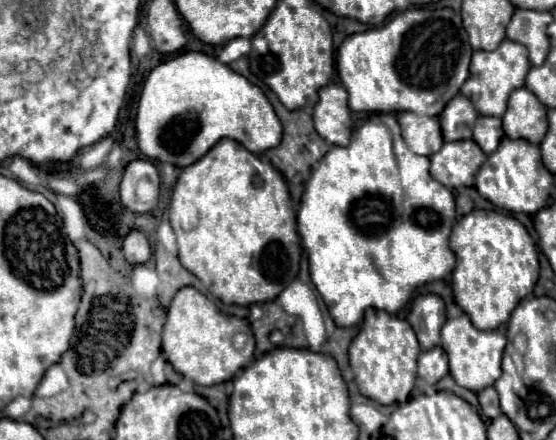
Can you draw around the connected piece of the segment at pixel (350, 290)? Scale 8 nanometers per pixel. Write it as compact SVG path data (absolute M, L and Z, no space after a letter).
M401 112L372 113L369 116L369 120L353 132L353 138L351 138L351 144L349 144L349 146L345 146L345 148L343 148L343 146L333 146L333 148L331 148L331 150L329 150L329 152L327 152L327 154L319 160L317 168L313 170L313 174L311 174L311 178L309 178L307 186L305 186L305 194L303 194L303 198L301 198L301 208L299 208L296 213L297 226L299 226L299 236L301 236L301 240L303 240L303 246L305 246L305 248L307 248L307 252L309 252L309 272L311 272L311 280L313 280L315 288L319 290L321 298L325 300L325 304L327 304L327 308L329 308L329 312L331 312L331 318L335 320L335 324L337 324L337 326L355 326L355 324L359 324L359 322L363 320L363 312L365 312L365 308L376 308L395 314L397 310L401 310L401 308L407 304L407 300L411 298L411 294L413 294L413 290L415 290L417 286L421 286L421 284L425 284L425 282L433 282L433 280L441 280L441 278L445 278L447 274L451 274L451 270L453 270L453 266L455 266L455 254L451 254L451 248L449 248L449 236L451 236L451 230L455 222L455 198L453 194L451 194L451 190L447 190L443 184L439 184L437 180L433 180L433 178L431 178L431 174L429 174L429 158L425 158L425 156L417 156L417 154L413 154L413 152L407 148L407 144L403 142L401 130L399 130L397 114L401 114Z

